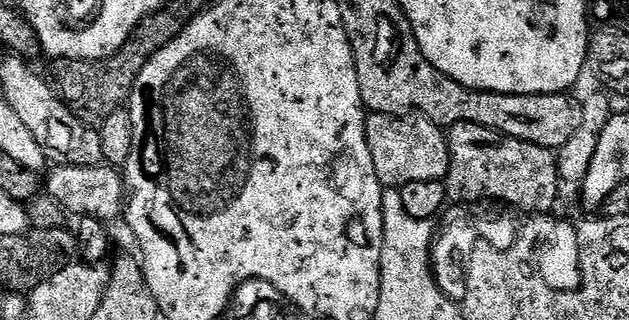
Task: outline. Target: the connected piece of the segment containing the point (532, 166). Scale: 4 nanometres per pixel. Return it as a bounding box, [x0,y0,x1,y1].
[446,125,557,211]

